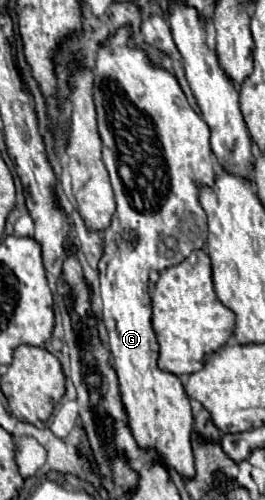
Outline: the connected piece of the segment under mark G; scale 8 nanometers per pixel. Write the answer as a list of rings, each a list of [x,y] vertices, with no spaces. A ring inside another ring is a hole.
[[[122,27],[116,31],[114,37],[108,39],[108,43],[104,43],[98,51],[98,59],[96,59],[96,77],[94,77],[94,101],[96,101],[96,113],[98,113],[98,131],[100,131],[100,137],[102,137],[102,143],[104,143],[104,149],[102,149],[102,159],[104,159],[104,165],[110,173],[110,181],[112,181],[112,187],[114,187],[114,195],[116,195],[116,213],[114,213],[114,219],[112,219],[112,225],[104,231],[104,241],[106,241],[106,247],[104,247],[104,255],[100,259],[100,295],[102,295],[102,321],[104,321],[104,327],[106,327],[106,333],[108,333],[108,345],[110,345],[110,353],[114,357],[114,369],[116,369],[116,375],[118,375],[118,381],[120,381],[120,397],[122,397],[122,403],[124,403],[124,409],[126,409],[126,415],[128,415],[128,425],[130,425],[130,431],[136,439],[136,443],[142,447],[142,449],[154,449],[162,463],[170,469],[174,469],[178,475],[182,475],[184,479],[194,479],[194,455],[192,455],[192,443],[190,443],[190,435],[192,435],[192,425],[194,425],[194,417],[192,417],[192,409],[190,409],[190,399],[186,397],[184,393],[184,387],[180,383],[180,379],[176,375],[170,375],[166,371],[160,371],[156,361],[158,361],[158,341],[156,341],[156,333],[152,329],[152,321],[150,321],[150,301],[148,301],[148,275],[150,271],[162,271],[162,269],[168,269],[176,263],[180,263],[184,257],[188,257],[192,251],[196,249],[204,249],[206,247],[206,235],[208,235],[208,229],[206,229],[206,213],[200,205],[200,189],[202,187],[212,187],[214,185],[214,159],[212,159],[212,151],[210,151],[210,129],[206,125],[206,121],[194,113],[194,109],[188,105],[176,77],[164,69],[156,69],[150,59],[144,55],[144,51],[138,51],[134,47],[128,45],[128,39],[130,39],[130,29],[128,27]]]

